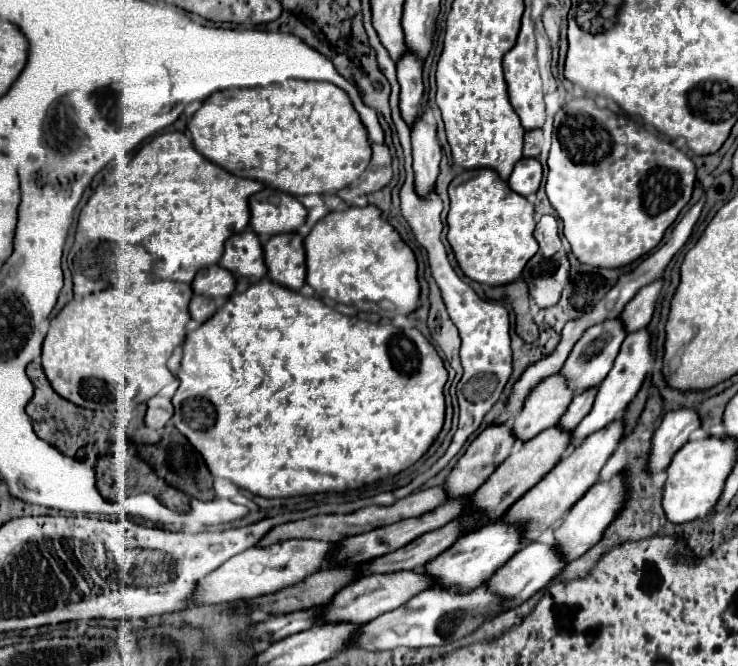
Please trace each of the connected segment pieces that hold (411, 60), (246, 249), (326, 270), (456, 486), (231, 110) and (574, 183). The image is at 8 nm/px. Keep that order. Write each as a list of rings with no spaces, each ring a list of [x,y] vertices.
[[[412,52],[404,54],[398,62],[398,82],[400,82],[400,114],[404,122],[412,128],[418,112],[420,112],[420,98],[424,92],[422,86],[422,64],[418,58],[412,56]]]
[[[250,228],[240,234],[232,234],[232,238],[228,238],[224,244],[220,266],[224,266],[234,276],[266,276],[264,250],[258,236]]]
[[[368,204],[364,208],[346,208],[342,212],[330,212],[326,214],[306,236],[306,282],[316,290],[320,298],[332,298],[342,304],[356,306],[364,312],[374,312],[380,318],[394,318],[396,314],[410,314],[418,308],[418,266],[414,252],[404,244],[400,234],[394,230],[394,226],[388,224],[388,220],[382,218],[380,208]]]
[[[488,426],[484,432],[480,432],[472,440],[468,450],[462,454],[458,464],[448,474],[446,484],[444,484],[446,496],[448,498],[468,498],[468,496],[472,496],[472,492],[476,492],[488,480],[488,476],[508,458],[508,454],[512,452],[512,448],[516,444],[518,444],[518,440],[512,436],[510,426]]]
[[[288,80],[256,90],[224,90],[208,96],[188,122],[194,148],[210,162],[240,178],[258,180],[292,196],[336,192],[356,180],[370,164],[370,142],[350,98],[330,82]]]
[[[588,96],[574,98],[556,114],[548,170],[546,194],[562,218],[564,236],[572,246],[572,254],[584,264],[602,268],[622,268],[648,254],[690,202],[696,180],[694,162],[670,140],[662,140],[622,114],[598,108]]]

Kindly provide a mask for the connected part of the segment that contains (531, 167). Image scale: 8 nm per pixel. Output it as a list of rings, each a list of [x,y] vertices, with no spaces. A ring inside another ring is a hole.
[[[522,158],[516,162],[510,176],[510,188],[522,196],[534,194],[542,180],[542,164],[536,158]]]

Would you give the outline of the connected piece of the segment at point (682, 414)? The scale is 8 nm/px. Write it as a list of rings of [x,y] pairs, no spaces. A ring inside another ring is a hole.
[[[692,408],[668,412],[652,436],[652,450],[648,458],[648,472],[664,470],[672,456],[688,442],[688,436],[700,428],[700,418]]]

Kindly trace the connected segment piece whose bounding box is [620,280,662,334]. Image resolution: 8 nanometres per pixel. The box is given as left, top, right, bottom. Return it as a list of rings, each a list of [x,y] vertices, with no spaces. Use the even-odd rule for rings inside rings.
[[[656,280],[648,286],[644,286],[624,308],[624,312],[620,314],[620,320],[622,320],[622,326],[628,334],[636,332],[636,330],[642,330],[650,318],[652,318],[652,312],[654,312],[654,304],[656,304],[656,298],[658,298],[658,292],[662,290],[662,280]]]

